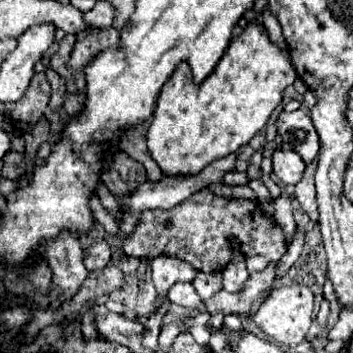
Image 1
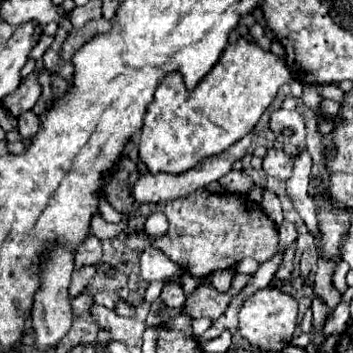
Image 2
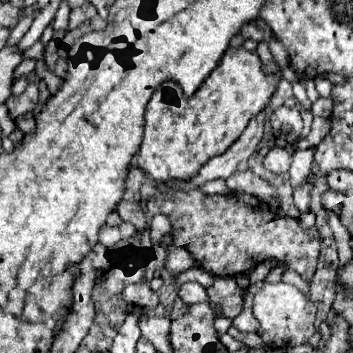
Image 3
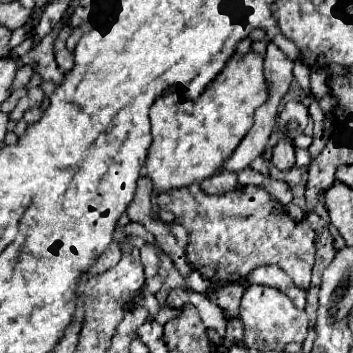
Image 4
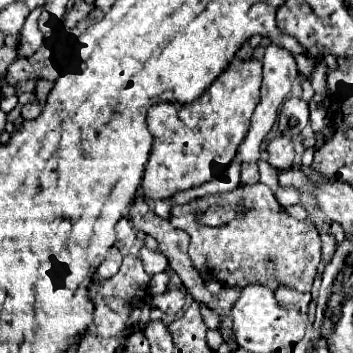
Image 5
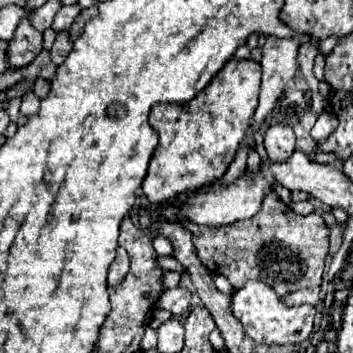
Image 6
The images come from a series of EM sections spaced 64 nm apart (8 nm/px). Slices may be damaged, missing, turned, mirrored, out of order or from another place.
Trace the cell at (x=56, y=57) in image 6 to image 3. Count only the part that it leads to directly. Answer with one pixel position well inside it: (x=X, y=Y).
(x=54, y=62)

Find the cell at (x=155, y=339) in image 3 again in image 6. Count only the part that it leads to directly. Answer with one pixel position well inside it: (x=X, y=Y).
(x=171, y=336)

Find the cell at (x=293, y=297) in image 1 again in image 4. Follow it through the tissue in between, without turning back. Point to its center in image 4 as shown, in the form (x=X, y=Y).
(x=271, y=321)

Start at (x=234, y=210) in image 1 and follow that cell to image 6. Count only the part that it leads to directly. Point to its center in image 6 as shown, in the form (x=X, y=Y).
(x=287, y=250)

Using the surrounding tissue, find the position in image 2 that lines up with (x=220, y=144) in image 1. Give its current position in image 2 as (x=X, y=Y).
(x=212, y=143)

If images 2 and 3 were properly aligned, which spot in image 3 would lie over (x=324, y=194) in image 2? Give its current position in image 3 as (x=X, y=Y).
(x=326, y=193)

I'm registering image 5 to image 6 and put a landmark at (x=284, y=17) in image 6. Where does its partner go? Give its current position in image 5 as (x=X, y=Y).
(x=287, y=24)

